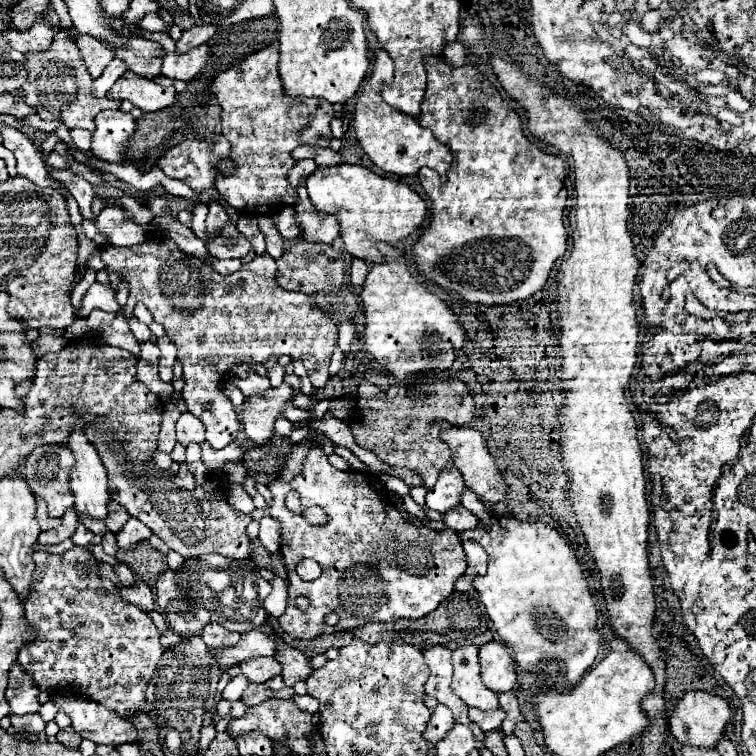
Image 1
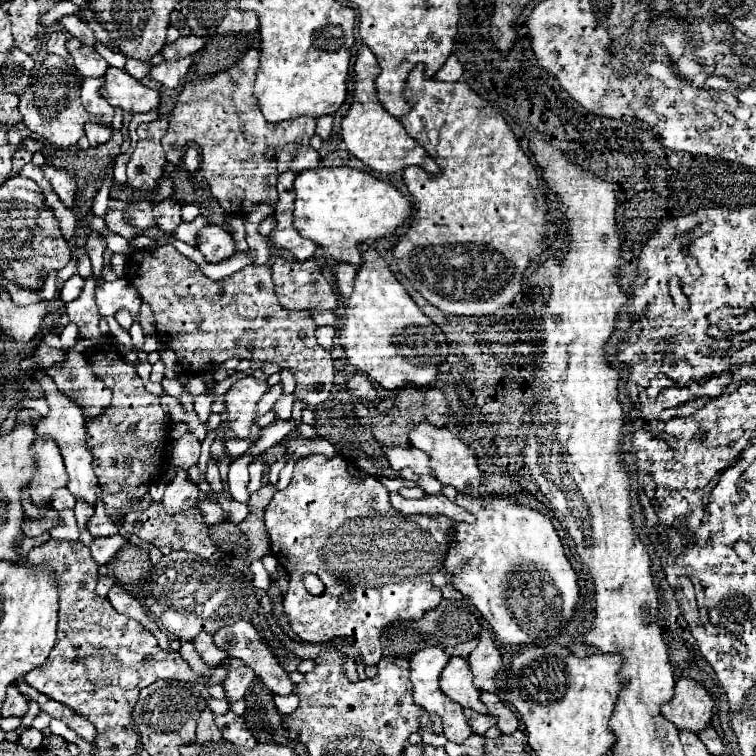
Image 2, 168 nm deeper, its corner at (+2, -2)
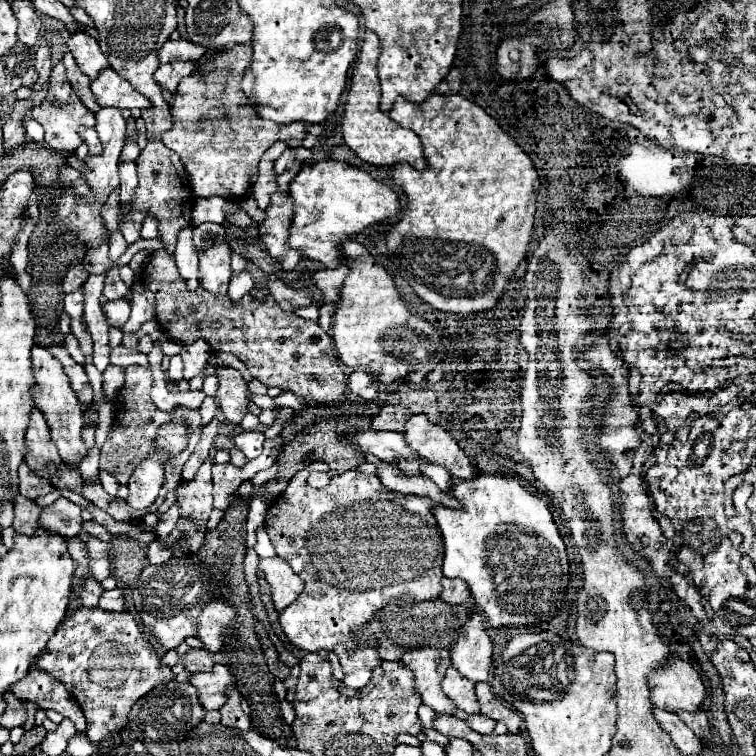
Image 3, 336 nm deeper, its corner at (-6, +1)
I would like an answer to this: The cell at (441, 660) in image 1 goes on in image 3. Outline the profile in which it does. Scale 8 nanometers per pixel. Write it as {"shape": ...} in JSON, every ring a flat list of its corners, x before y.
{"shape":[[421,647,409,651,401,657,401,663,409,667,415,675,415,691,421,695,423,703,429,705,435,713,453,713,455,705,441,691,441,677,445,677,447,667,451,665,449,649]]}

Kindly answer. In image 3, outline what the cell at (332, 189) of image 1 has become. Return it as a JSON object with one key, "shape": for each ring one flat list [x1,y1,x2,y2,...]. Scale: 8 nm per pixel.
{"shape":[[341,161,305,163,295,179,289,183,289,195,293,199,293,219,289,227,287,245,301,251,303,257,319,261,329,269,335,269,341,257,343,239,375,225,399,211,399,197,387,185,375,181,365,171]]}

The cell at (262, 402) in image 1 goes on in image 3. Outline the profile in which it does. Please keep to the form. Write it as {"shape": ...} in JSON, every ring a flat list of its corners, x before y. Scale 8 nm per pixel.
{"shape":[[219,367,215,371,215,377,219,379,219,389,215,395,219,409,223,411,227,421,241,423,249,405,247,381,241,377,237,369,229,369,229,367]]}

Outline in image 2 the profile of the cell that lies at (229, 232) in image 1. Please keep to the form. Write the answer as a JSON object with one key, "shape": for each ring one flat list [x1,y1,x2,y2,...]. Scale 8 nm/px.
{"shape":[[205,226,197,234,197,248,207,262,217,264,221,260,231,258,235,254,237,244,231,234,221,226]]}

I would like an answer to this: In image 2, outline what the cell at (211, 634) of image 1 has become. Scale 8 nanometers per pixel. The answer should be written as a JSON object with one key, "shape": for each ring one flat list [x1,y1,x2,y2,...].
{"shape":[[201,632,193,642,195,642,195,648,197,648,199,656,209,666,215,666,217,662,223,662,227,658,223,650,217,650,217,646,213,642,213,636,209,632]]}

